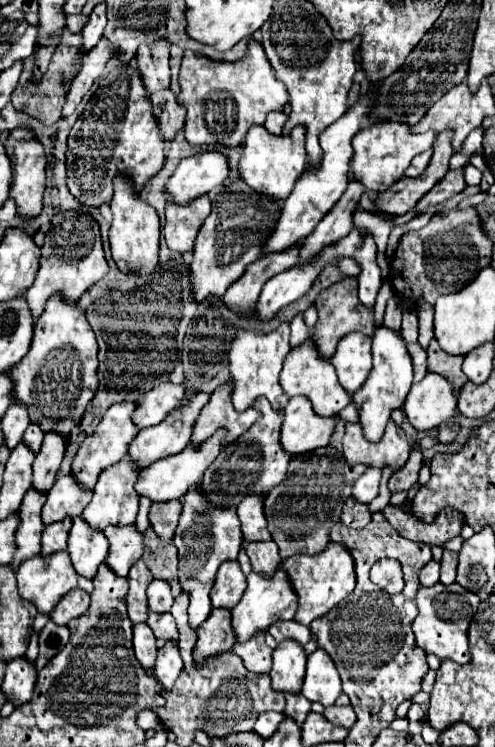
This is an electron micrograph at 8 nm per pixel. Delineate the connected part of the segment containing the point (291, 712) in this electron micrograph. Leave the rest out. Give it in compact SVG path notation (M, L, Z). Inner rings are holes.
M285 695L285 699L287 699L287 707L285 707L283 713L287 717L291 717L301 727L307 713L311 711L311 703L303 695Z

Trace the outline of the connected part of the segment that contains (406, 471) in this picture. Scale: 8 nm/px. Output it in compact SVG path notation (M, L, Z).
M415 445L411 449L411 455L409 455L409 461L405 463L405 467L401 471L397 471L397 475L391 475L389 491L391 493L395 493L395 491L409 491L417 483L421 465L423 465L421 463L421 449L419 449L419 445Z

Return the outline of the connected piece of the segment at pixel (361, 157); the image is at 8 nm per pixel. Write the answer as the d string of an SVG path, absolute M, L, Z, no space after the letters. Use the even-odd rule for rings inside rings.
M377 123L377 127L367 127L359 131L351 141L353 143L351 177L361 185L365 185L367 191L371 193L385 191L405 175L415 155L433 147L433 141L435 141L435 135L431 131L413 135L405 123Z

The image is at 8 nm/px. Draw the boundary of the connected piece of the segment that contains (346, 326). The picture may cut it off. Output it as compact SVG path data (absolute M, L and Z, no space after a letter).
M345 277L343 281L321 291L315 301L315 309L319 313L319 319L317 319L317 325L313 327L313 343L315 343L315 349L319 351L321 359L331 359L337 343L347 333L359 331L359 333L365 333L371 337L375 331L373 311L367 311L365 307L361 307L361 301L357 297L357 279L355 277Z

